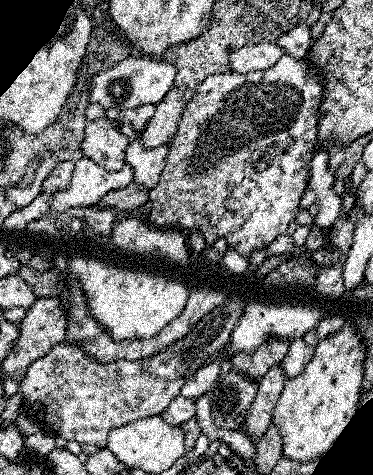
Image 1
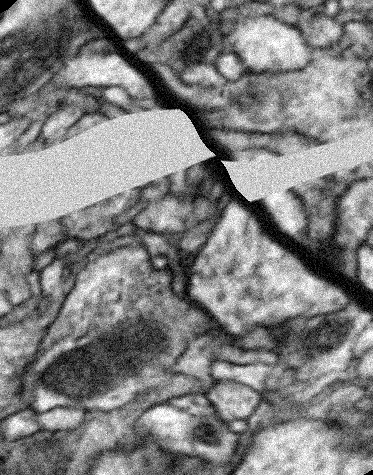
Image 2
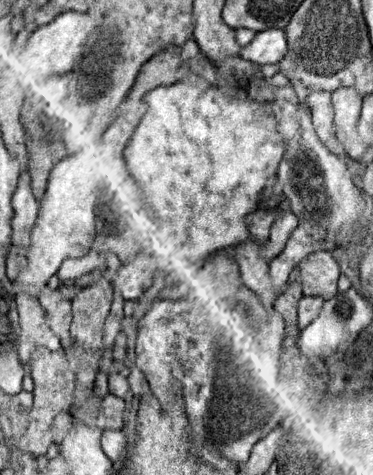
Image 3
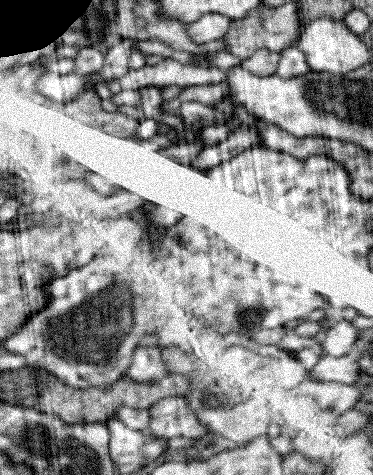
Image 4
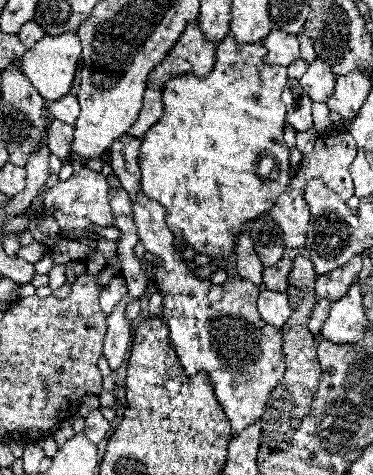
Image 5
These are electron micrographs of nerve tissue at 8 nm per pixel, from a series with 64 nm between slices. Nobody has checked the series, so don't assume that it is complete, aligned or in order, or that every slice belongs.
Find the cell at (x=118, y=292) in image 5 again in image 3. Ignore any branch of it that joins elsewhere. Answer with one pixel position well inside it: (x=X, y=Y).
(x=133, y=280)

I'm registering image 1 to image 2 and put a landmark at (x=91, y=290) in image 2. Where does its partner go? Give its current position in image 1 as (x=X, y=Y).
(x=280, y=198)

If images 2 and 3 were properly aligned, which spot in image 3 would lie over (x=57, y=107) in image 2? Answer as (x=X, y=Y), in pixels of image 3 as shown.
(x=47, y=318)

